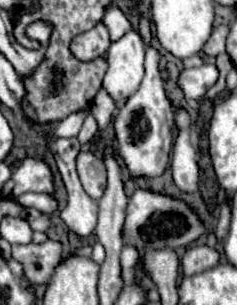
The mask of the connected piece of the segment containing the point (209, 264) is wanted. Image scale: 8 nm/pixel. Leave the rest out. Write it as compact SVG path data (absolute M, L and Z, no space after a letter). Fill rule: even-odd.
M194 245L184 253L182 269L184 269L184 275L194 275L194 273L202 273L216 267L218 261L220 261L220 253L214 247Z

